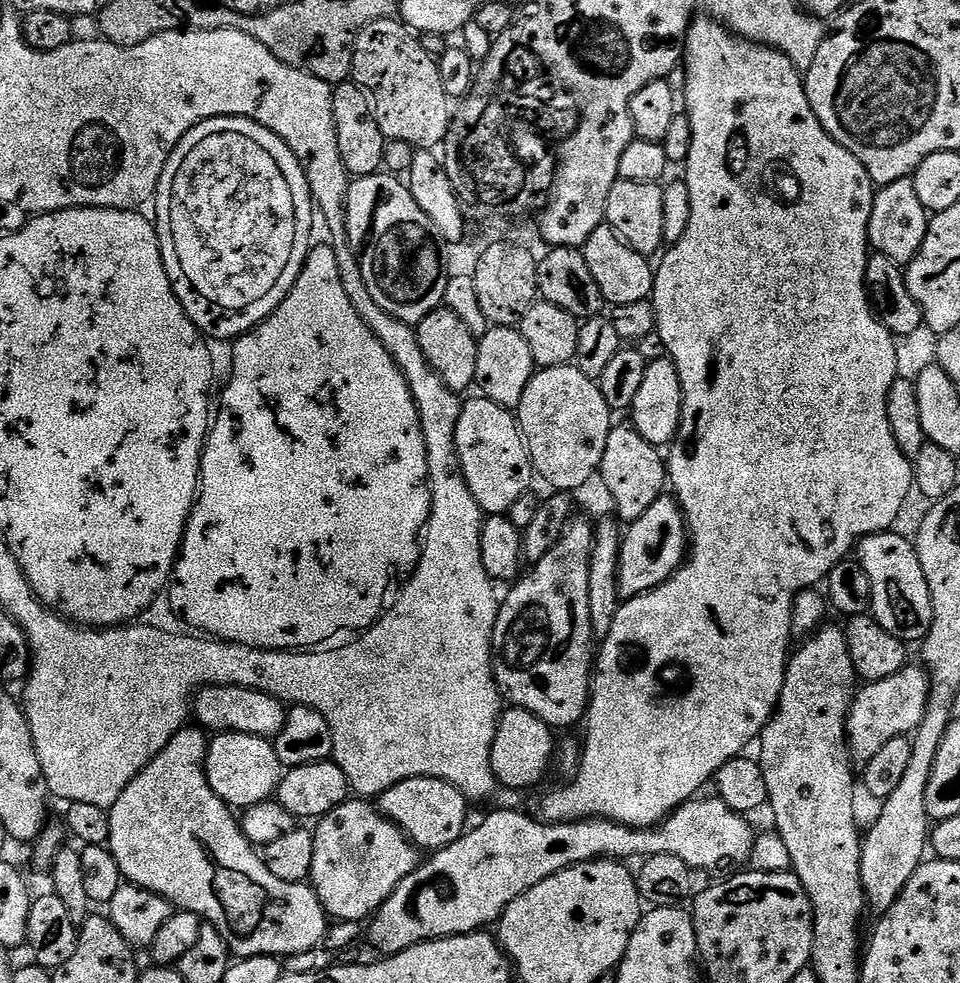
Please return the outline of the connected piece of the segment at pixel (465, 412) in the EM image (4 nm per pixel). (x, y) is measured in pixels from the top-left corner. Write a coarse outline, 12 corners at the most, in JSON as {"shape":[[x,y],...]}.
{"shape":[[467,401],[454,448],[485,513],[529,495],[532,459],[517,417]]}

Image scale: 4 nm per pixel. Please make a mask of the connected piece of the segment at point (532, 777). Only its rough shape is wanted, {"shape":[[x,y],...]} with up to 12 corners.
{"shape":[[501,711],[492,769],[504,788],[532,788],[554,764],[553,729]]}

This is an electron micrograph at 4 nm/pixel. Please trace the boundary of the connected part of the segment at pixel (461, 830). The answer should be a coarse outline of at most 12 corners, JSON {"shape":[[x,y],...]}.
{"shape":[[406,778],[378,798],[417,849],[458,842],[468,797],[450,782]]}

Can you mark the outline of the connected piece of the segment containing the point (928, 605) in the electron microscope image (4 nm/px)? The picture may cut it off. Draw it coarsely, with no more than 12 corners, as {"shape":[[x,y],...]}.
{"shape":[[891,530],[854,552],[871,615],[905,642],[934,622],[915,543]]}

